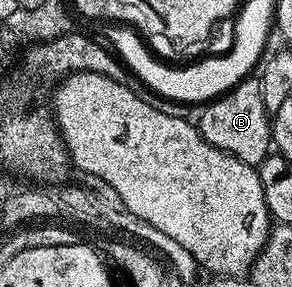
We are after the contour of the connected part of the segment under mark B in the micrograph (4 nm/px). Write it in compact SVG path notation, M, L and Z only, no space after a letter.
M249 76L217 99L207 102L198 128L206 143L210 143L215 149L242 159L242 163L259 167L274 149L272 123L270 114L266 111L266 103L262 103L259 76Z

